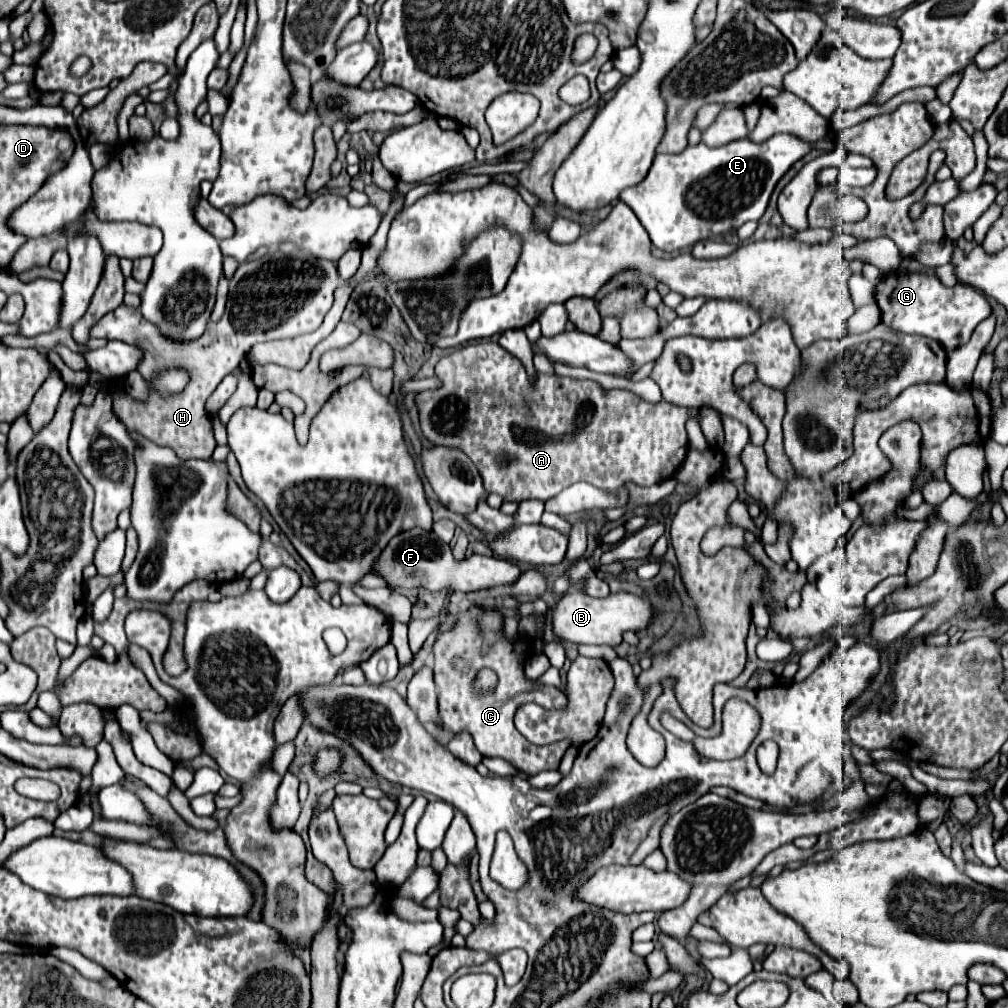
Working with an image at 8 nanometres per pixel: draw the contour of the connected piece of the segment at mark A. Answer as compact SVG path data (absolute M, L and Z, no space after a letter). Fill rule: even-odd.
M473 343L467 345L465 349L453 351L451 355L443 357L437 365L435 365L435 377L441 381L441 387L437 389L427 389L427 391L419 391L415 395L415 405L419 409L419 421L421 421L421 431L423 435L433 443L433 445L453 445L459 447L463 453L467 453L467 457L477 465L477 471L481 473L483 485L487 493L499 493L503 495L503 501L513 501L513 503L521 503L525 499L537 499L537 501L547 501L551 497L555 497L557 493L561 493L563 489L571 487L573 483L585 481L597 489L603 491L617 491L623 487L623 483L633 481L641 487L651 487L661 483L661 479L669 479L681 465L681 461L687 455L687 431L685 431L685 421L687 417L699 417L697 409L687 409L687 407L677 407L673 403L661 401L661 403L647 403L643 401L639 395L635 395L633 391L625 391L625 389L603 389L599 383L595 381L587 381L587 379L571 379L571 377L557 377L557 375L537 375L537 383L535 387L531 387L531 381L527 377L527 371L523 367L521 361L517 361L515 355L511 355L509 351L505 351L499 343ZM499 453L515 453L515 461L507 463L507 465L499 465L497 463L497 455Z

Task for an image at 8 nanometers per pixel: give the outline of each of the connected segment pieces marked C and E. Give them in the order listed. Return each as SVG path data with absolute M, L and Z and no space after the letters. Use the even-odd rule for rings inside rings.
M483 601L483 603L485 607L465 609L455 629L443 633L433 643L433 655L435 655L433 673L439 691L441 721L453 733L469 731L483 757L505 759L525 775L535 775L545 769L557 769L563 753L569 747L569 741L537 747L525 741L525 737L521 737L521 733L513 725L513 717L515 711L525 703L537 703L543 709L561 709L565 705L565 693L561 693L557 687L547 687L537 683L531 685L525 679L525 673L519 663L529 657L531 641L527 639L509 641L501 637L499 631L501 631L503 617L489 609L489 605L493 605L491 601ZM483 667L489 667L499 675L499 685L489 695L475 695L471 683L475 679L475 673Z
M777 134L763 141L753 143L749 139L737 139L723 147L707 147L705 143L697 143L687 147L677 155L655 155L655 161L647 173L647 177L635 185L625 189L619 199L633 209L645 231L649 233L653 245L661 251L679 251L681 247L691 247L699 239L711 239L733 229L739 229L747 221L759 221L767 209L769 197L777 185L777 181L787 173L787 169L803 159L813 149L829 151L832 143L828 138L823 138L816 143L801 141L799 137L791 134Z

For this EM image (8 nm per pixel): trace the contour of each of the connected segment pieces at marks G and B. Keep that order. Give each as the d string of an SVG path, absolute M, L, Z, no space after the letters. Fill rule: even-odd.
M891 271L875 289L875 301L881 309L881 321L893 331L915 333L939 341L945 351L965 345L973 329L991 315L991 307L981 291L957 283L945 287L933 271Z
M567 593L553 611L553 635L559 641L571 641L571 643L587 643L587 645L611 645L617 647L621 643L623 631L639 631L643 629L649 619L653 617L651 605L631 593L613 593L605 599L595 599L585 593Z

